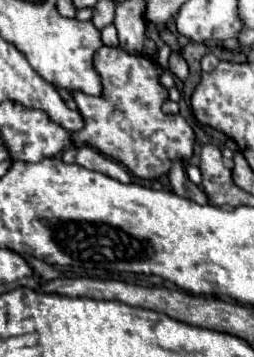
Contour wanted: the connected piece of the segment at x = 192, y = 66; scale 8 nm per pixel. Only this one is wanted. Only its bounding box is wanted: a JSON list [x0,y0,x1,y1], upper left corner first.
[183,42,209,90]

